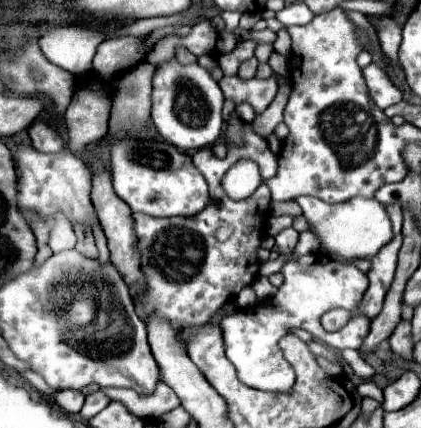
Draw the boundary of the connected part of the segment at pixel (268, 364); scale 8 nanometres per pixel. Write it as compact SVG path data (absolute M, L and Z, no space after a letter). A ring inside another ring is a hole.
M327 255L304 256L293 261L287 261L281 269L283 285L277 289L273 299L267 305L255 305L249 309L239 309L233 315L227 315L221 321L223 343L227 359L235 365L237 377L241 383L263 389L263 391L289 391L295 383L295 373L291 373L291 363L283 357L279 349L279 341L291 329L305 329L313 333L317 341L333 347L333 351L343 349L359 349L363 339L369 333L369 319L359 313L359 303L367 291L367 275L361 273L355 265L343 265L339 261L329 259ZM329 309L347 309L355 315L349 323L339 331L325 331L321 327L321 315Z

